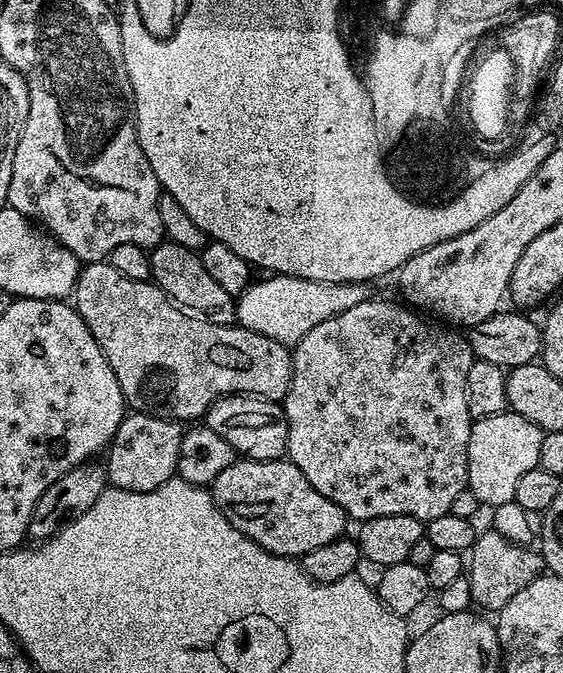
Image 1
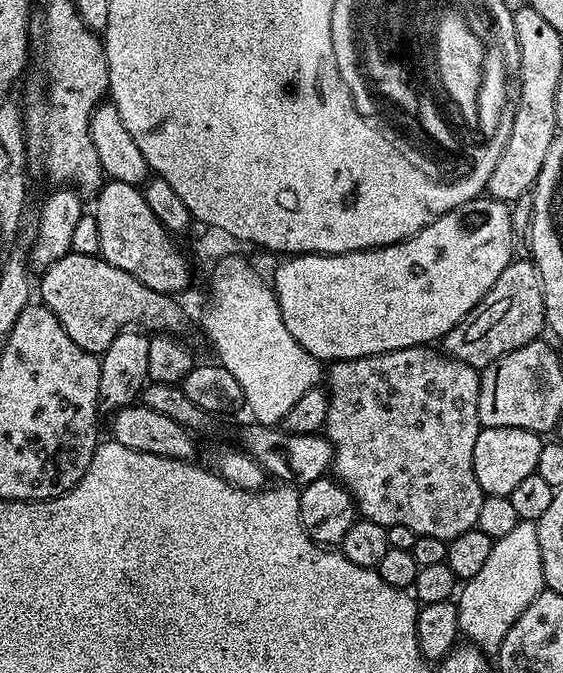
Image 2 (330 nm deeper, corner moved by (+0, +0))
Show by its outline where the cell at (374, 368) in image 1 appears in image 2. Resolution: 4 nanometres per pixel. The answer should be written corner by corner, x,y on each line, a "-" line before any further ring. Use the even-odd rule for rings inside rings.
432,346
419,348
403,348
377,356
354,358
353,360
334,360
326,368
326,391
329,400
329,412
326,414
323,435
332,444
332,467
335,479
347,488
348,493
356,501
359,515
370,522
378,522
384,528
393,528
401,524
406,530
414,530
416,536
429,536
450,541
458,538
458,534
466,534
466,530
476,527
478,510
482,510
484,491
478,486
478,478
474,478
474,442
478,442
481,430
478,418
478,394
480,393
480,372
471,368
466,362
453,360
451,356

